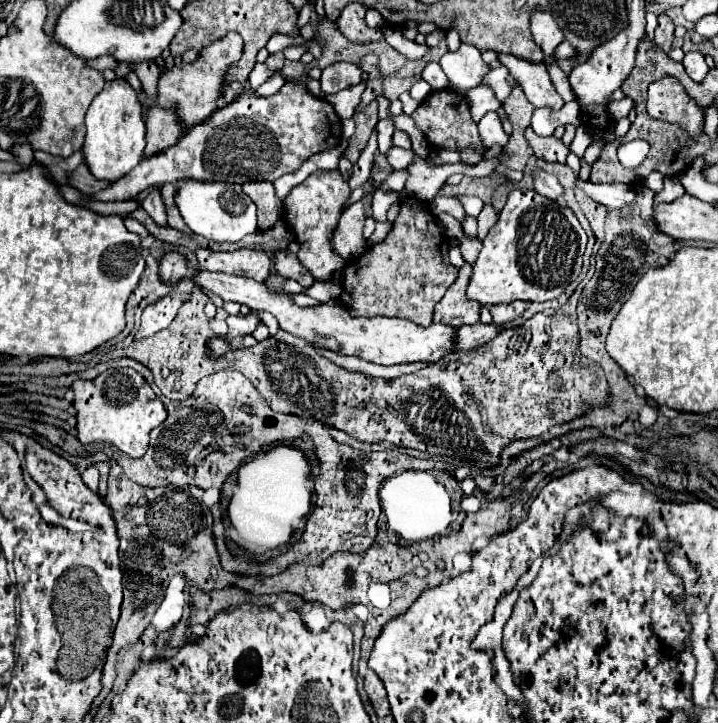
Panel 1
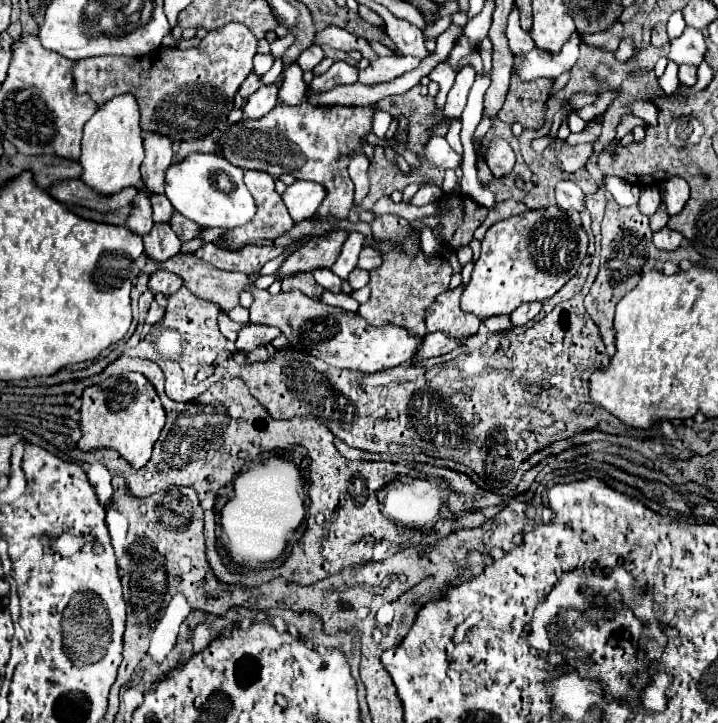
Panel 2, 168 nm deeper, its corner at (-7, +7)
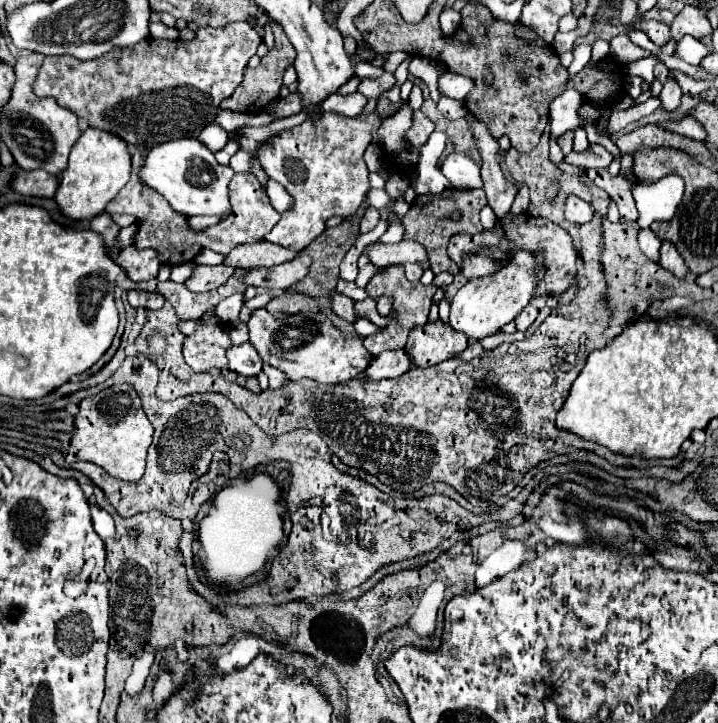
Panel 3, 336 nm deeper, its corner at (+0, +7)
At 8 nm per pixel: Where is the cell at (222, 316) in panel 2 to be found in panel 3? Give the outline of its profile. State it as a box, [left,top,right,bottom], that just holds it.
[229,322,249,344]

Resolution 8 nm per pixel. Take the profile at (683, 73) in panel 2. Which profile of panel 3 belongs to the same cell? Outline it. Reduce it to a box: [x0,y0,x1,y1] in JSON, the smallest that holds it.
[659,78,681,112]

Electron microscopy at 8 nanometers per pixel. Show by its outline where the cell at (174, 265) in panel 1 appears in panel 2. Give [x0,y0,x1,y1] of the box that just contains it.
[148,270,184,296]

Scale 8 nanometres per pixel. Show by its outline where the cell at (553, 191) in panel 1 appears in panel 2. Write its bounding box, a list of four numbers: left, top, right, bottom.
[556,180,584,214]

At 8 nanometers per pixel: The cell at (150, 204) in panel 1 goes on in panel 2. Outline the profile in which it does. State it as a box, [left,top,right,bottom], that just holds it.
[144,222,182,262]

